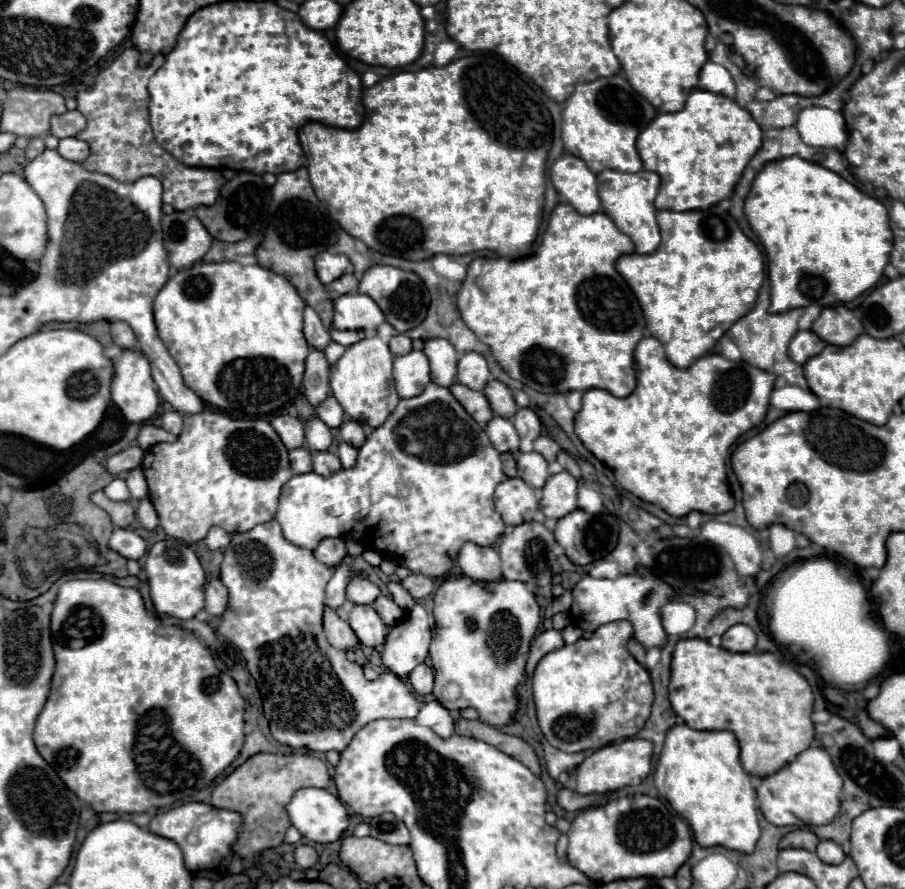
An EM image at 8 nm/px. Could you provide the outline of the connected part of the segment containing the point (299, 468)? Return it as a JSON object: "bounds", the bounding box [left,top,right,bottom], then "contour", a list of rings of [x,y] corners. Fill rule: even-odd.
{"bounds":[290,448,312,474],"contour":[[[296,448],[290,450],[290,464],[294,474],[306,474],[312,472],[312,456],[308,448]]]}

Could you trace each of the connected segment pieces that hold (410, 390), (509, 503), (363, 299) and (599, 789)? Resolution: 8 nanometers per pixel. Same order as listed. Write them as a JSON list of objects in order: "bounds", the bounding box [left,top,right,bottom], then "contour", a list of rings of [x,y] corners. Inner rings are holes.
[{"bounds":[394,350,430,398],"contour":[[[420,350],[394,358],[394,382],[400,398],[412,398],[430,382],[428,358]]]},{"bounds":[494,478,538,526],"contour":[[[506,478],[504,482],[500,482],[494,500],[502,520],[510,526],[516,526],[520,522],[530,522],[534,518],[534,512],[538,510],[534,488],[530,488],[520,478]]]},{"bounds":[334,292,386,330],"contour":[[[350,292],[334,298],[334,328],[338,330],[376,330],[386,318],[372,298]]]},{"bounds":[576,738,652,794],"contour":[[[628,738],[618,744],[608,744],[592,752],[576,770],[578,794],[606,794],[624,786],[638,786],[652,770],[652,742],[644,738]]]}]

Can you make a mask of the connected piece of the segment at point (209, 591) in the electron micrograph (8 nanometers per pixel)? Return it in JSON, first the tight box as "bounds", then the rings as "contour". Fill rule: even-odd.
{"bounds":[206,578,228,618],"contour":[[[212,578],[206,584],[206,612],[220,618],[226,606],[228,606],[228,590],[218,578]]]}

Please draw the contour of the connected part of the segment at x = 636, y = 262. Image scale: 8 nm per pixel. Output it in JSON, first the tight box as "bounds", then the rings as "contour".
{"bounds":[616,208,764,368],"contour":[[[718,208],[692,212],[660,210],[656,218],[662,234],[660,248],[654,254],[626,254],[618,258],[616,270],[636,294],[646,318],[646,328],[664,344],[666,358],[678,368],[688,368],[714,348],[732,322],[752,310],[764,282],[764,258],[760,248],[742,234],[736,220]]]}

